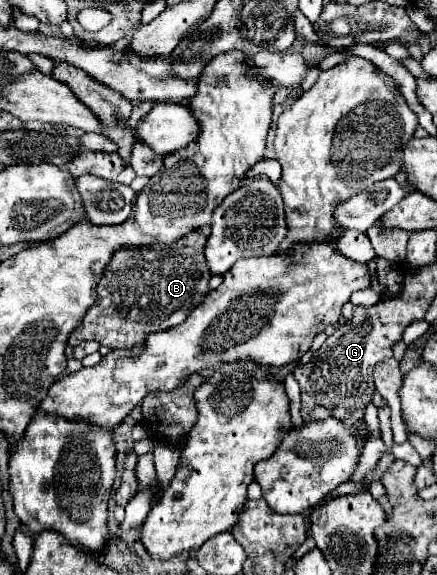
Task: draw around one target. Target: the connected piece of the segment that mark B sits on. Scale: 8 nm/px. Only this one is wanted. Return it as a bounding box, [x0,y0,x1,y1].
[68,230,210,350]

